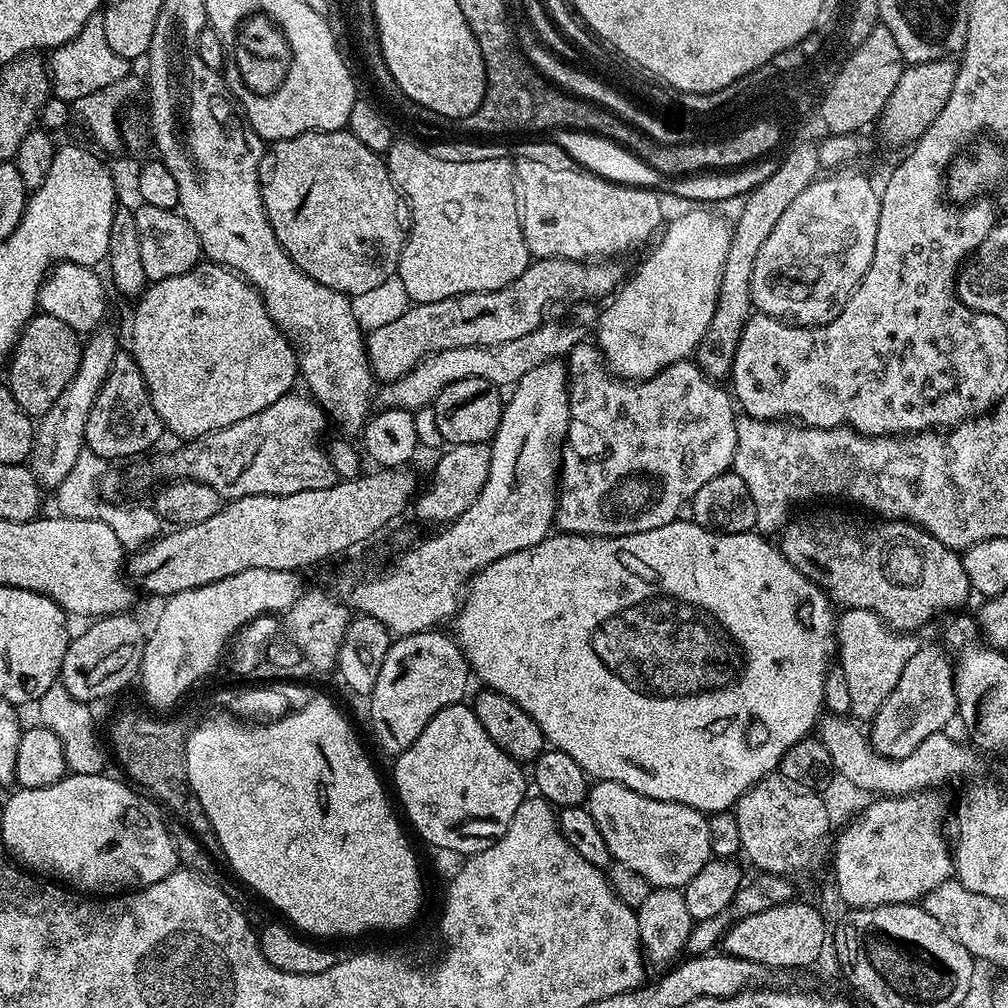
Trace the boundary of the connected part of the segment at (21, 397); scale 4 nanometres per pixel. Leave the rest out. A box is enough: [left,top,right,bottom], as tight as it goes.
[6,314,81,418]

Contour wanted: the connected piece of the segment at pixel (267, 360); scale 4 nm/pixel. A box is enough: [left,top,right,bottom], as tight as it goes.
[130,262,298,442]

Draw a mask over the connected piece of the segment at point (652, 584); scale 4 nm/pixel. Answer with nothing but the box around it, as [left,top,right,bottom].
[454,518,834,814]

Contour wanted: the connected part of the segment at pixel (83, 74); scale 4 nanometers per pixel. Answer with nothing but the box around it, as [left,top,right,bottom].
[50,14,130,102]

